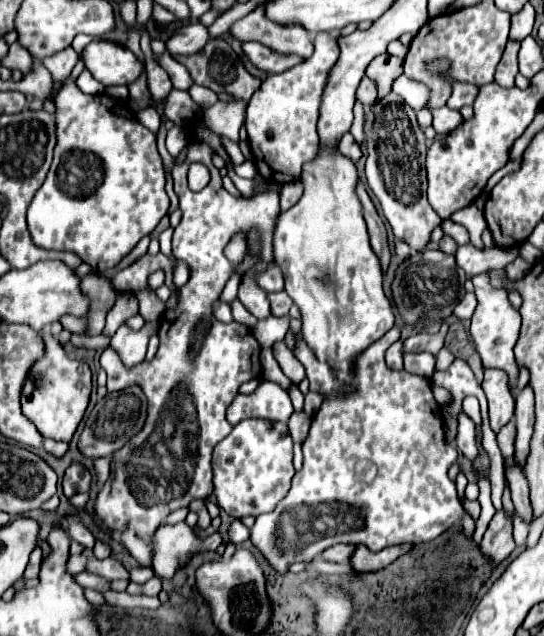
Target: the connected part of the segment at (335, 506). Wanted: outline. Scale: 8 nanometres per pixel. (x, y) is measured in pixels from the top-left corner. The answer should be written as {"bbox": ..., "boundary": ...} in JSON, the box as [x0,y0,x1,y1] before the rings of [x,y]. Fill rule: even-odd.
{"bbox":[251,324,465,570],"boundary":[[[291,324],[291,332],[297,334],[295,336],[295,356],[297,360],[305,366],[307,370],[307,378],[311,382],[309,390],[317,392],[317,394],[323,394],[323,404],[319,408],[319,412],[315,414],[313,422],[311,422],[311,430],[309,430],[309,436],[307,440],[303,442],[303,468],[293,476],[293,484],[291,484],[291,490],[289,494],[277,504],[277,508],[269,514],[261,514],[257,516],[255,520],[255,526],[251,528],[251,542],[261,550],[261,554],[267,558],[267,562],[273,566],[277,564],[281,570],[285,570],[289,564],[293,562],[309,562],[313,560],[315,556],[319,556],[325,548],[333,546],[333,544],[347,544],[347,546],[357,546],[357,544],[365,544],[367,548],[371,548],[373,552],[375,550],[383,550],[385,546],[393,546],[393,544],[421,544],[421,542],[431,542],[435,540],[437,536],[441,536],[443,532],[447,532],[449,528],[453,528],[459,520],[465,520],[465,512],[463,512],[463,506],[457,498],[457,492],[455,492],[455,482],[447,476],[449,468],[455,464],[457,460],[457,450],[447,444],[445,440],[445,428],[443,428],[443,416],[441,416],[441,406],[437,404],[437,400],[433,398],[433,392],[431,392],[431,382],[427,378],[421,378],[421,376],[415,376],[415,374],[409,374],[409,372],[395,372],[395,370],[389,370],[387,364],[385,364],[385,352],[387,348],[399,340],[399,328],[391,328],[383,338],[379,338],[377,342],[373,342],[367,350],[361,352],[361,356],[355,360],[353,368],[351,368],[351,378],[349,380],[341,380],[339,374],[335,372],[335,368],[331,368],[329,364],[325,364],[321,358],[317,358],[315,350],[305,342],[303,334],[301,334],[301,324]],[[345,386],[353,386],[355,390],[353,392],[343,392]]]}

